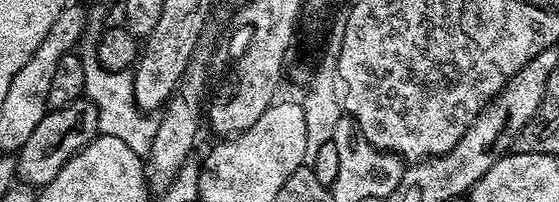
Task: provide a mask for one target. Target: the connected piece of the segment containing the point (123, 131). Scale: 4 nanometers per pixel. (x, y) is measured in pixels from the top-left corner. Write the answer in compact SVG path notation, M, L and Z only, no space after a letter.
M89 46L86 52L82 51L80 58L85 67L85 96L97 107L99 114L98 133L102 136L123 138L123 142L127 142L131 150L142 154L149 153L157 134L159 120L156 115L146 114L135 102L132 75L129 72L106 70L97 60L97 50L93 46Z

